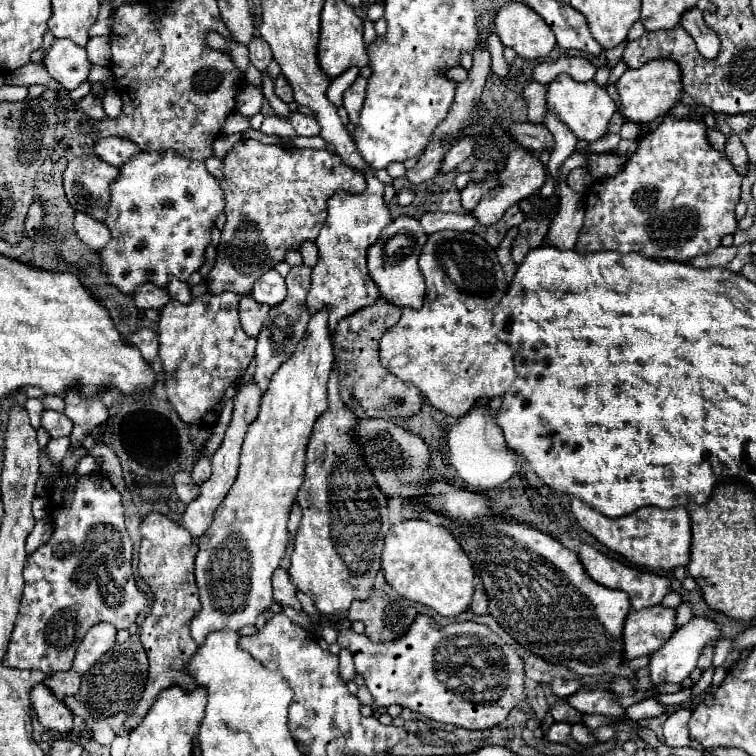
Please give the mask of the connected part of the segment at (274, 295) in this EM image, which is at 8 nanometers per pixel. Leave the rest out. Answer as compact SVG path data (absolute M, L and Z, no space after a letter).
M270 269L270 271L266 271L260 279L256 279L254 289L252 289L250 295L252 295L258 303L264 303L264 305L274 307L276 303L284 301L284 297L286 297L284 279L278 275L276 269Z

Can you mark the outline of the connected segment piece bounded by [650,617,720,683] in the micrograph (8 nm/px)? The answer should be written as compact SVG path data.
M694 617L690 623L678 627L672 633L672 637L664 643L664 647L660 647L656 653L650 655L652 683L682 683L696 667L696 661L704 651L704 647L718 641L718 637L720 637L720 625L708 617Z

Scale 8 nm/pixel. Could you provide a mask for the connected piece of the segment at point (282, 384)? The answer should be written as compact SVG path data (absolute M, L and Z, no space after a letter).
M316 311L296 351L272 375L260 413L246 431L238 477L214 511L208 531L198 539L196 585L202 609L190 625L196 645L202 645L212 631L240 631L256 625L258 615L270 611L274 603L272 573L288 547L288 515L304 479L304 453L312 423L328 407L326 383L332 363L328 311Z

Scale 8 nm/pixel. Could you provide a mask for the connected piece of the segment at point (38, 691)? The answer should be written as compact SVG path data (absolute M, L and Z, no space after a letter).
M38 683L30 689L30 705L42 727L56 729L60 733L72 729L72 711L50 691L46 683Z

